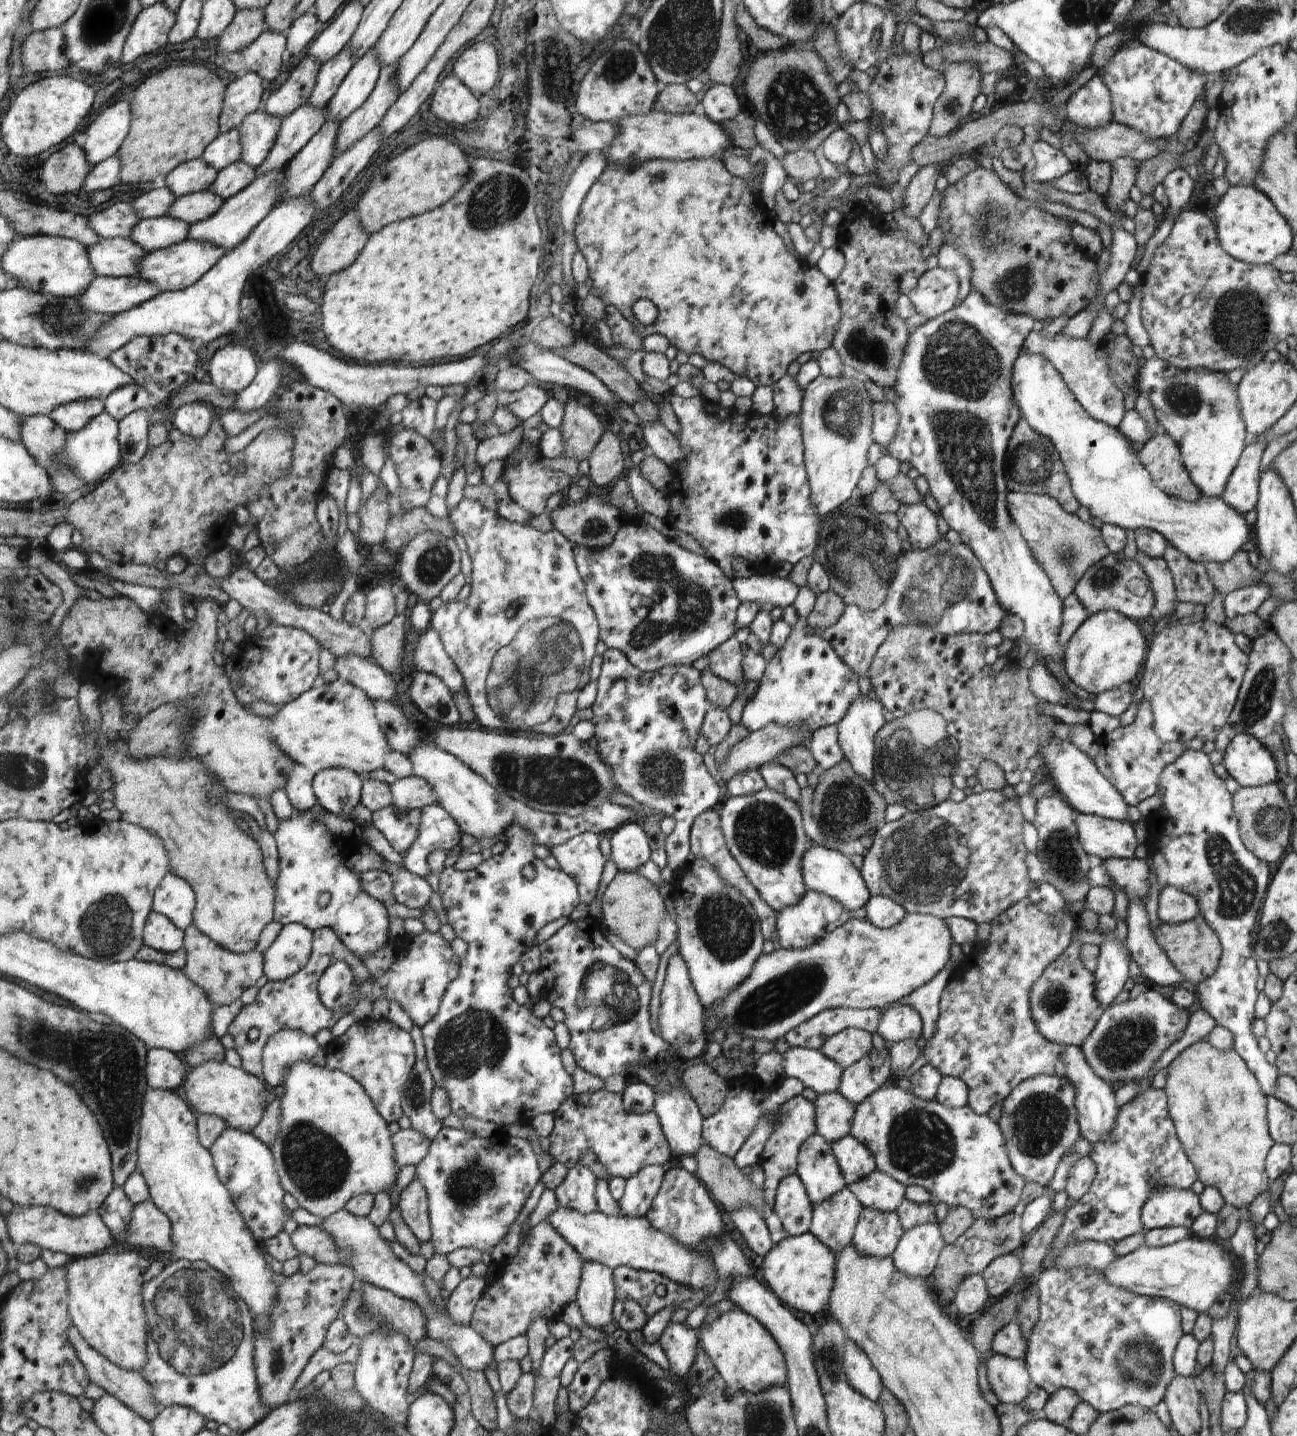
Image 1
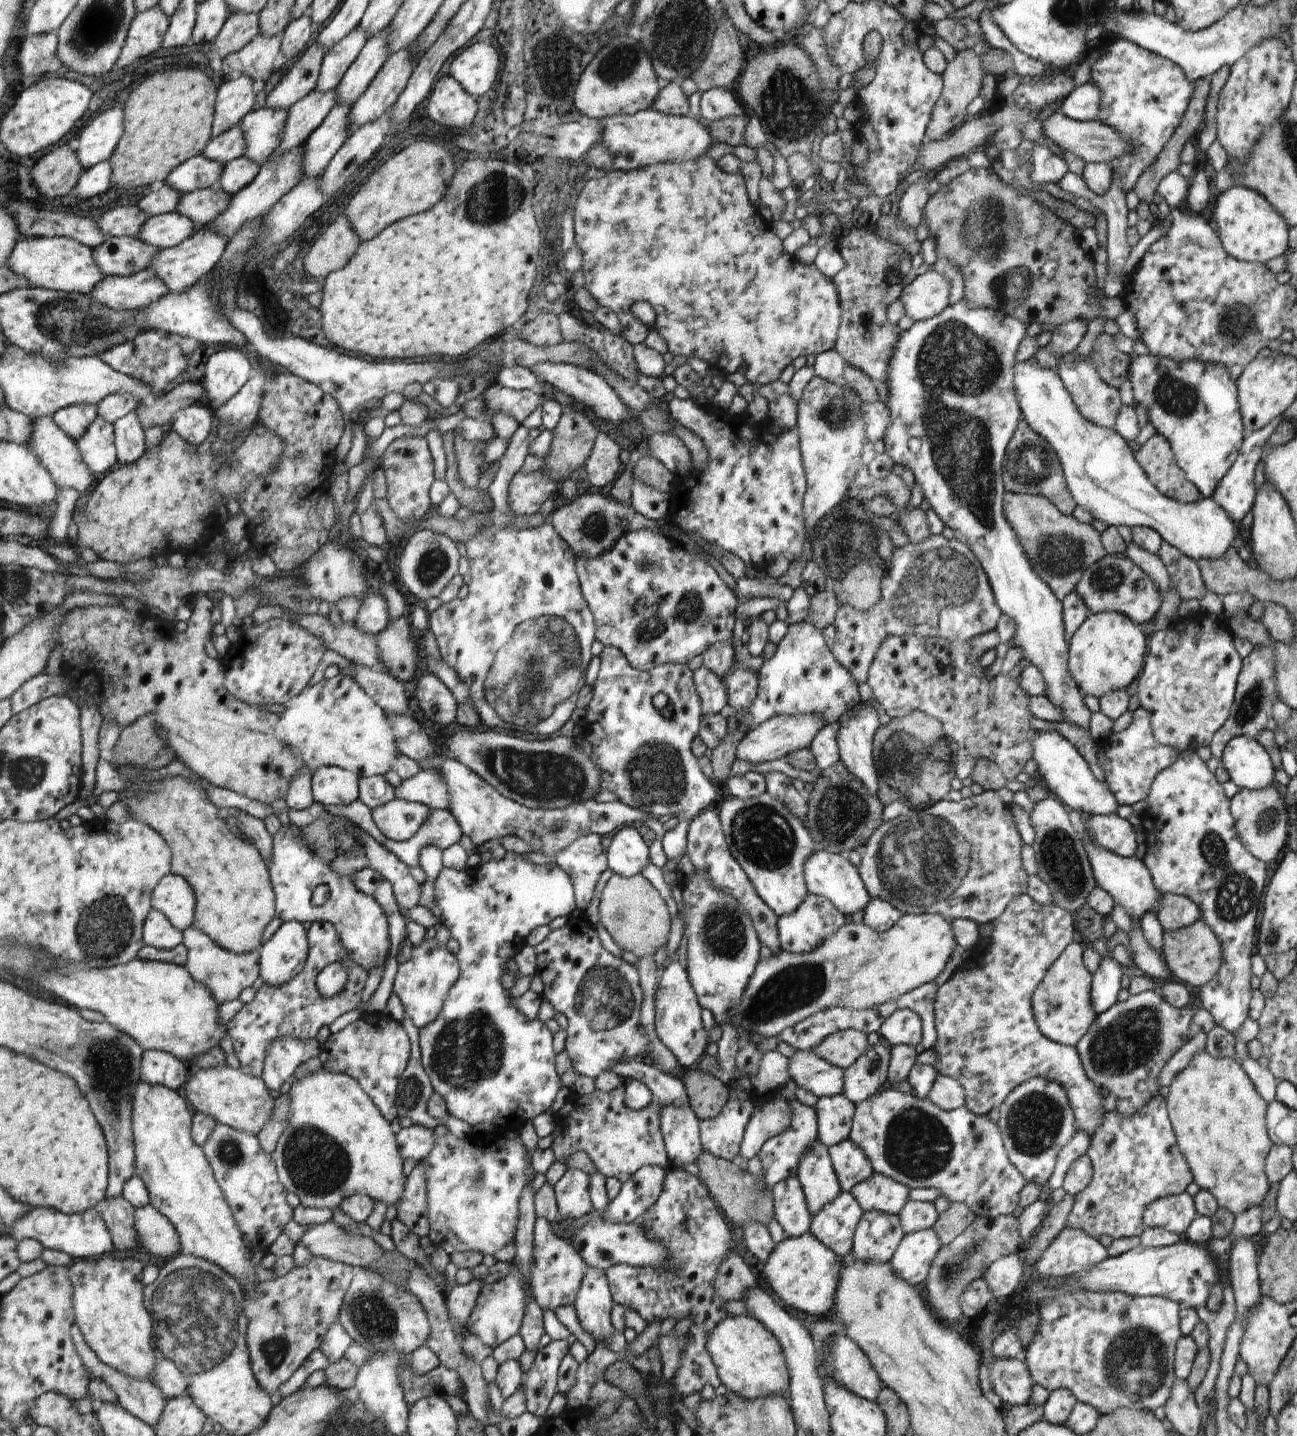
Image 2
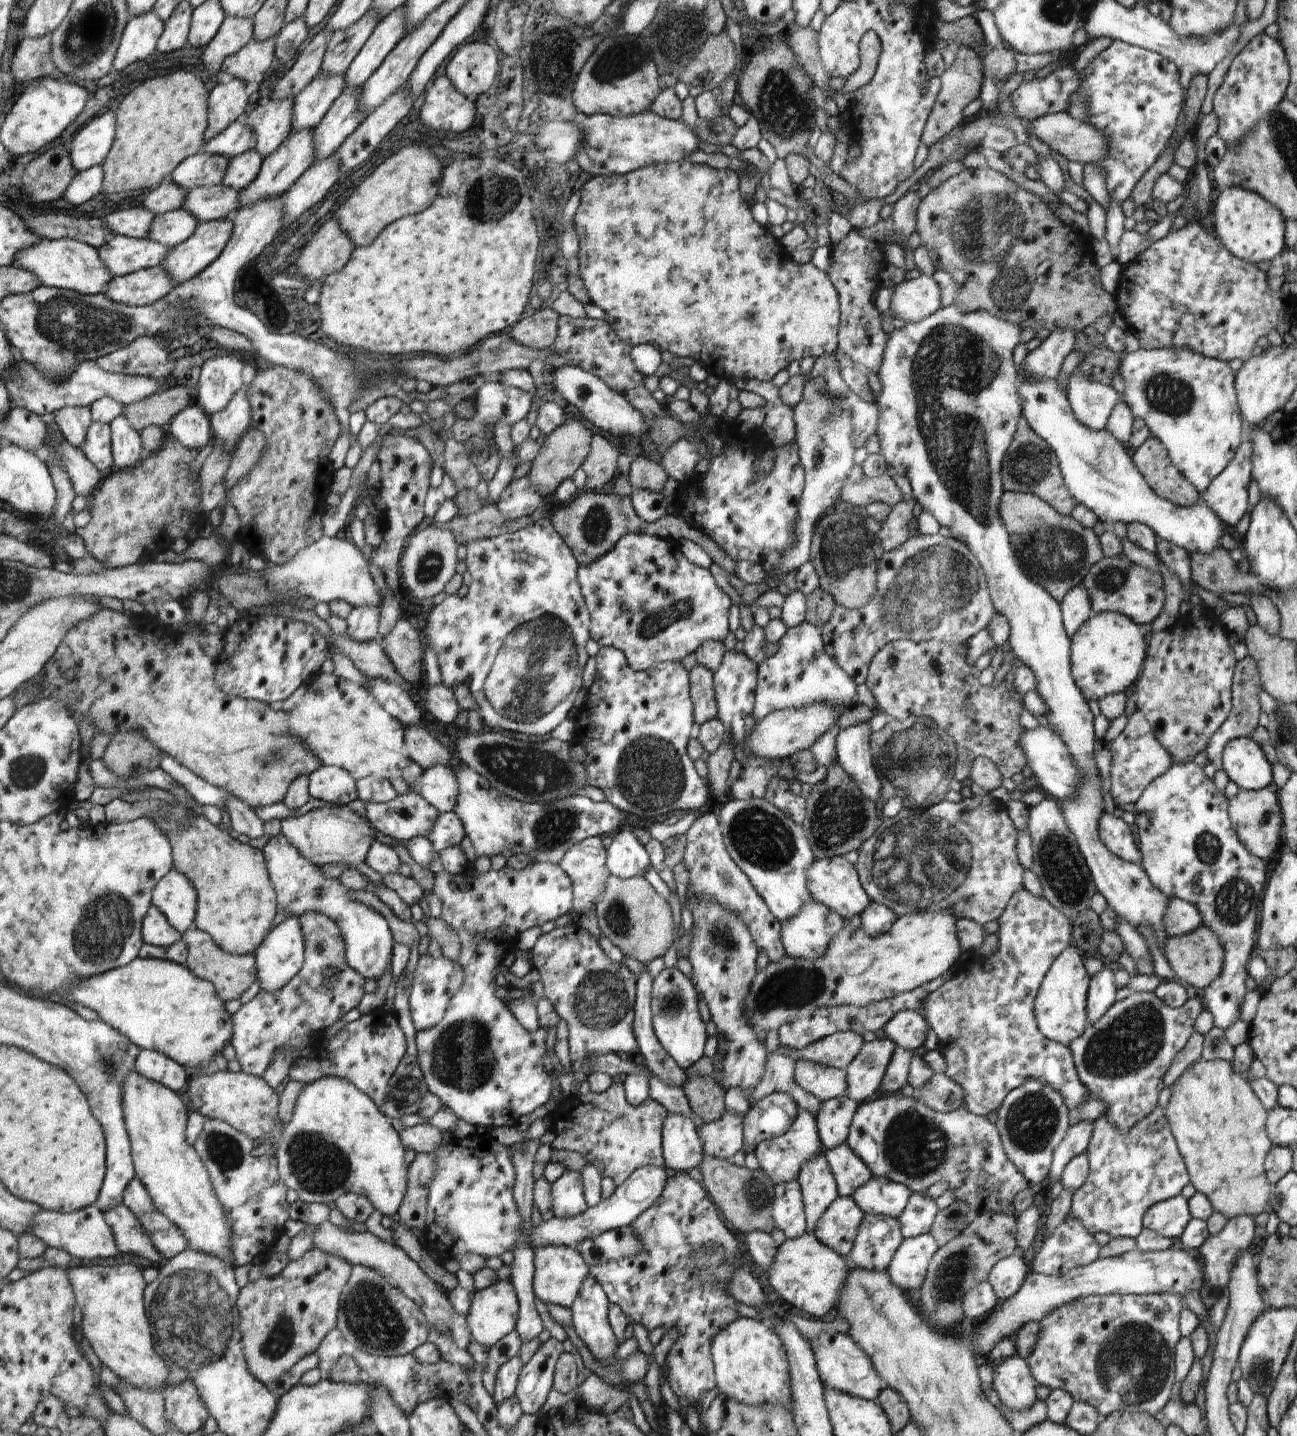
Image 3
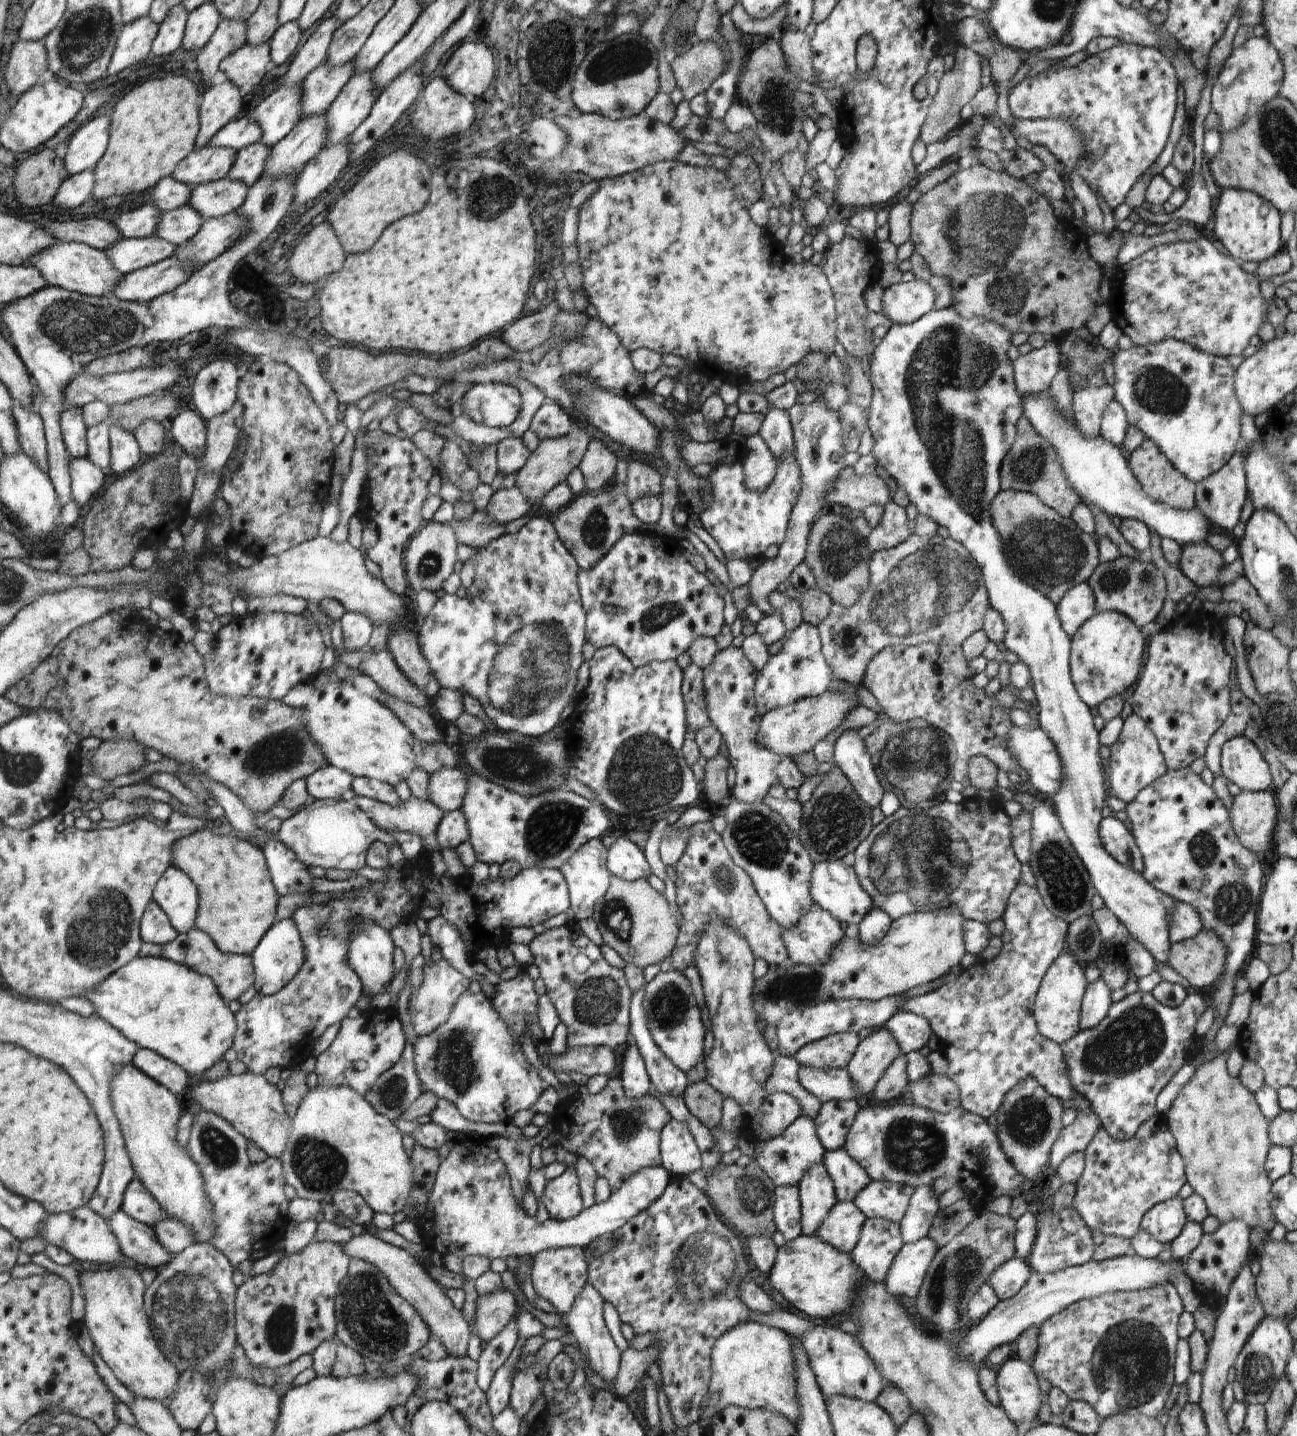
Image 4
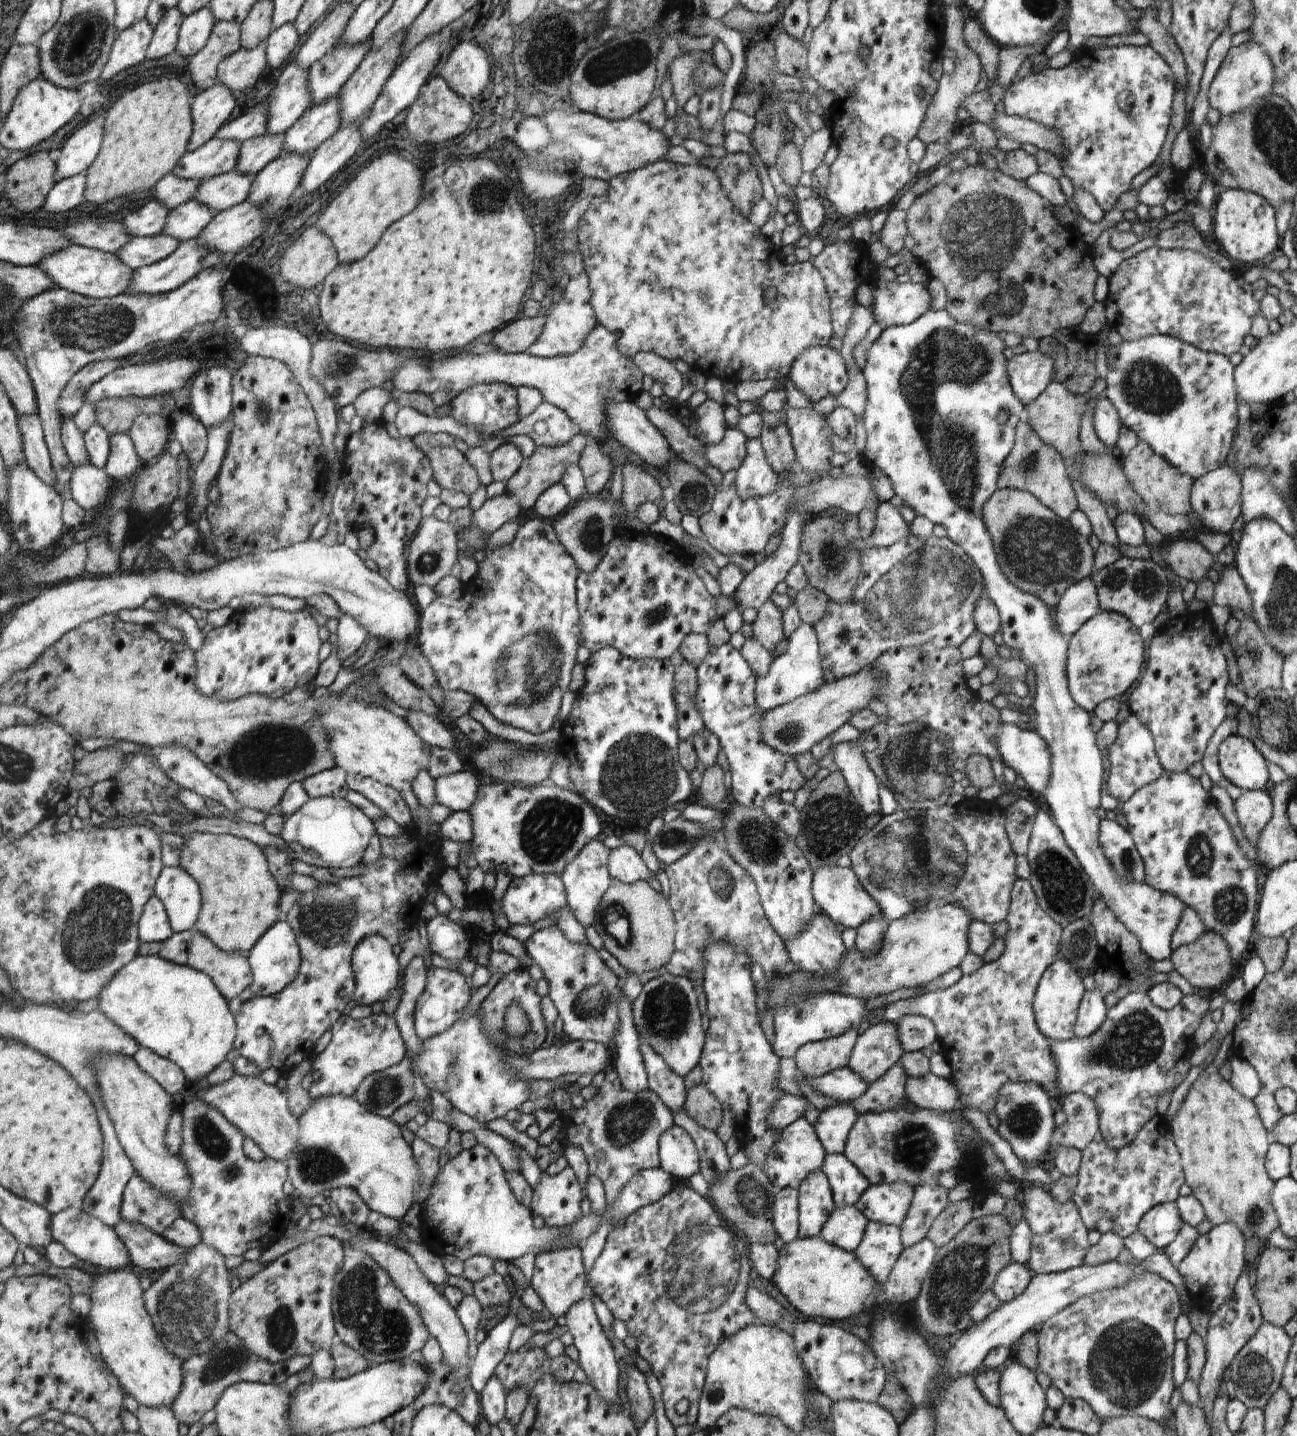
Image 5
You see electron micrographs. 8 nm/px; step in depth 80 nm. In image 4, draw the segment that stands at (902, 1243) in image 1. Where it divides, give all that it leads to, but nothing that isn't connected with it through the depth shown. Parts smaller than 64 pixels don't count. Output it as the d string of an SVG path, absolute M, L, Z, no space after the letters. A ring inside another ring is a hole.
M928 1236L914 1243L904 1242L886 1274L886 1289L894 1296L918 1297L938 1249Z

